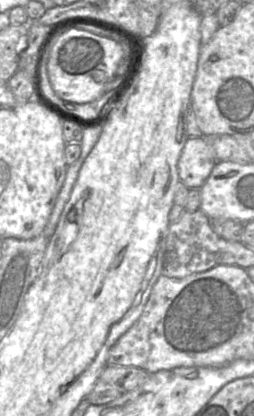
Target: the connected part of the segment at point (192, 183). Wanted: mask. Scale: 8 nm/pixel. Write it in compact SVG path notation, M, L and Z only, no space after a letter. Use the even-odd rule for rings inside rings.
M189 137L177 163L181 183L189 189L199 189L217 162L207 137Z

